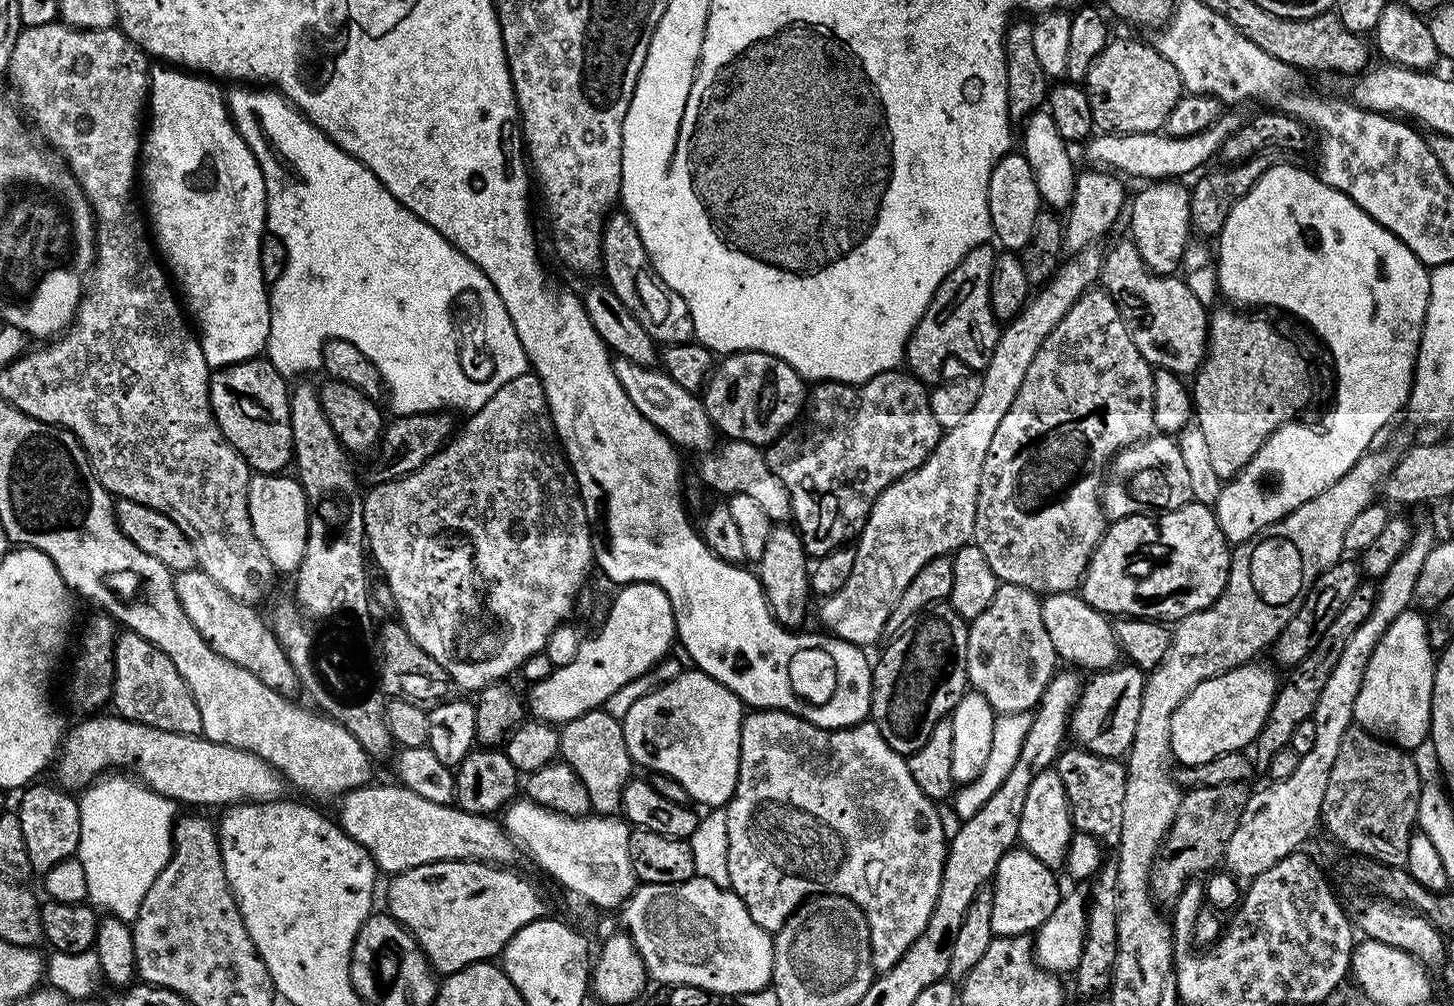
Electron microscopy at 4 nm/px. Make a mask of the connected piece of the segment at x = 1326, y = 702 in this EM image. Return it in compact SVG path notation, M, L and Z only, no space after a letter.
M1417 527L1406 550L1398 554L1394 566L1390 566L1385 576L1379 577L1376 605L1370 612L1370 618L1366 618L1366 622L1354 630L1354 638L1346 642L1346 650L1342 650L1338 658L1338 666L1334 666L1322 694L1318 694L1318 706L1313 710L1311 719L1314 722L1314 747L1300 756L1290 778L1265 783L1265 788L1249 795L1238 822L1238 830L1234 830L1224 851L1223 863L1233 876L1251 878L1270 870L1270 866L1297 851L1303 845L1300 843L1318 828L1322 798L1326 798L1326 785L1330 782L1330 769L1338 759L1338 750L1342 747L1346 730L1353 727L1354 702L1358 702L1358 690L1362 690L1362 678L1370 666L1370 656L1374 654L1378 642L1382 642L1382 634L1386 634L1390 622L1413 607L1418 574L1422 574L1422 565L1426 563L1426 558L1430 558L1430 550L1437 543L1438 536L1430 529Z

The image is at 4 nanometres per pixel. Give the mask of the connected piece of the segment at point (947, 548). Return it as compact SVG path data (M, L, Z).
M1096 246L1083 248L1081 252L1077 252L1071 258L1068 258L1072 260L1065 259L1060 267L1056 269L1055 276L1037 291L1040 292L1037 296L1035 293L1031 303L1025 306L1013 320L1007 321L1006 327L1001 331L998 342L994 346L994 354L990 358L990 362L982 369L982 394L978 394L978 402L974 402L970 414L966 414L966 418L962 418L962 422L958 422L958 426L947 429L947 431L941 435L940 440L934 446L934 450L928 454L926 462L922 462L922 466L918 470L907 472L902 479L894 481L889 488L882 490L882 494L873 502L868 519L864 521L858 533L858 539L854 544L856 557L854 558L854 570L850 570L850 578L846 578L842 590L838 590L832 596L825 596L819 601L820 620L828 627L825 629L827 629L831 635L835 636L836 639L845 640L857 646L869 646L868 644L874 643L880 635L885 635L890 614L896 608L898 598L902 598L902 590L906 590L906 586L910 586L910 582L914 582L914 574L918 574L918 570L922 570L922 566L926 566L926 562L930 562L939 556L955 554L959 548L963 548L965 544L972 540L976 499L978 498L980 479L982 478L982 462L986 462L986 450L990 450L990 441L994 438L994 430L998 430L998 426L1002 423L1002 418L1006 414L1006 410L1010 410L1011 404L1014 403L1014 397L1018 395L1018 389L1022 387L1022 378L1026 378L1026 370L1030 370L1030 362L1034 362L1034 354L1038 354L1038 346L1042 346L1042 342L1050 334L1050 330L1054 330L1054 326L1058 326L1058 322L1062 322L1062 318L1070 310L1070 306L1074 306L1076 299L1079 298L1082 293L1089 291L1089 289L1099 281L1102 262L1104 261L1104 252L1098 249L1099 247Z

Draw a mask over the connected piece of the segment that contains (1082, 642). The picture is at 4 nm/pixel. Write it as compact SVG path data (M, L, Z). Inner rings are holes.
M1047 593L1040 601L1040 609L1046 634L1050 634L1050 642L1054 642L1054 650L1061 661L1069 660L1072 663L1069 665L1080 670L1107 670L1117 663L1116 655L1119 657L1122 651L1112 633L1113 621L1103 612L1091 608L1079 594Z

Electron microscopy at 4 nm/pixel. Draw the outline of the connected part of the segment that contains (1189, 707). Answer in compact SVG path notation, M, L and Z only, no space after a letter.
M1260 662L1243 664L1241 668L1224 672L1220 676L1194 686L1194 690L1190 690L1190 694L1182 702L1182 706L1174 710L1174 718L1170 722L1173 757L1181 765L1191 766L1210 762L1210 758L1218 758L1218 754L1247 749L1255 741L1270 714L1270 706L1276 697L1277 687L1278 676L1275 676L1270 669L1263 668Z

